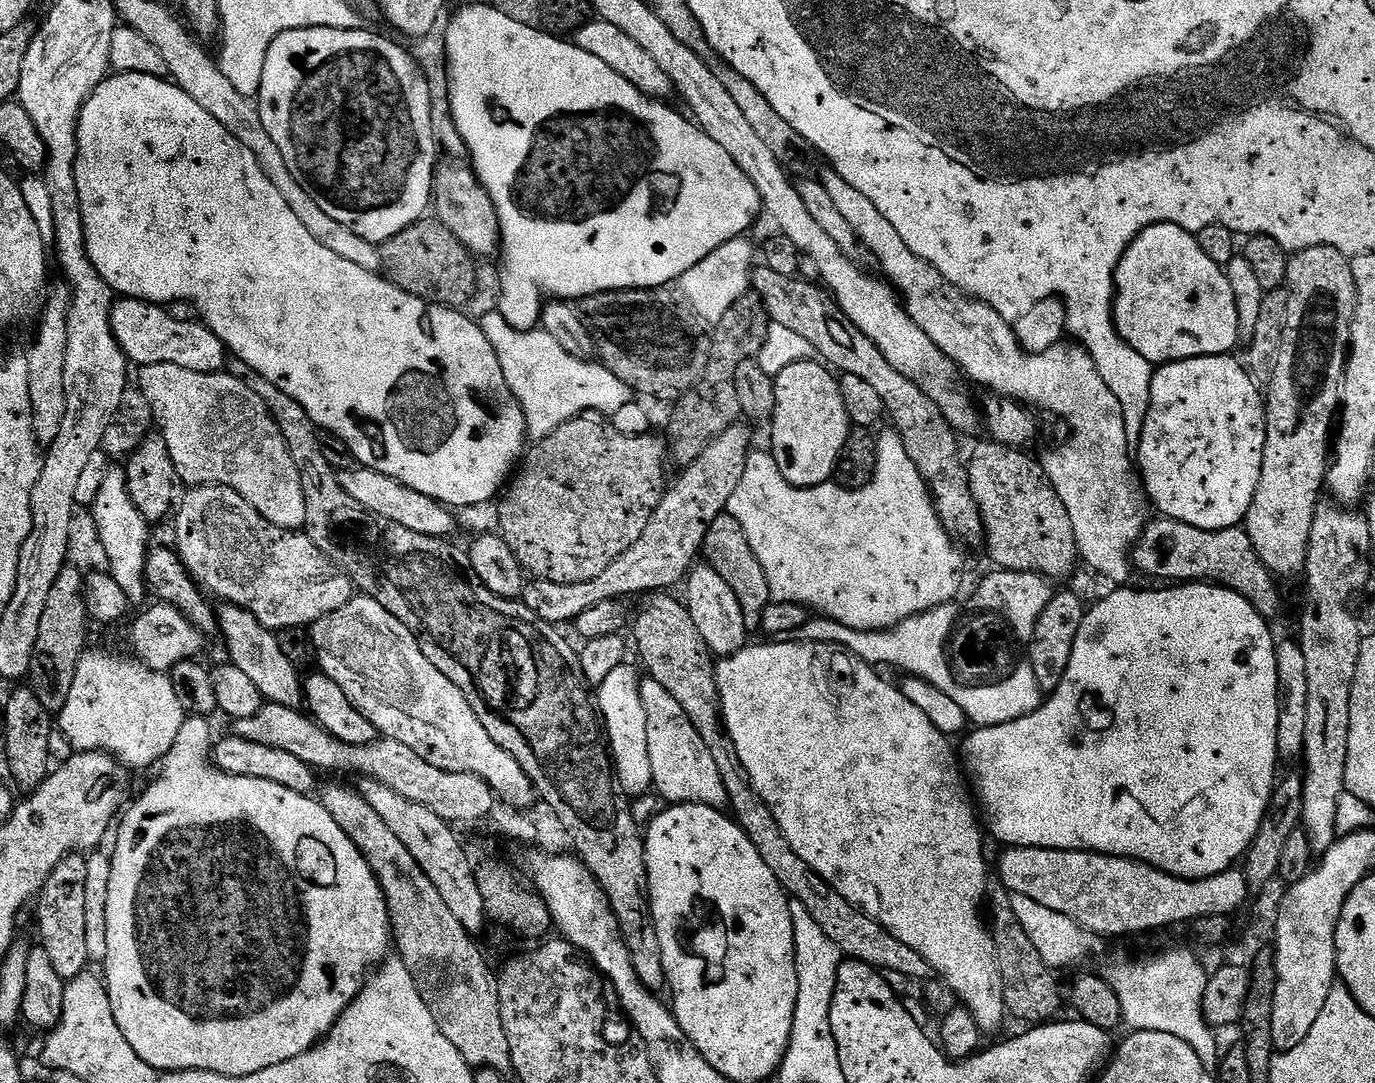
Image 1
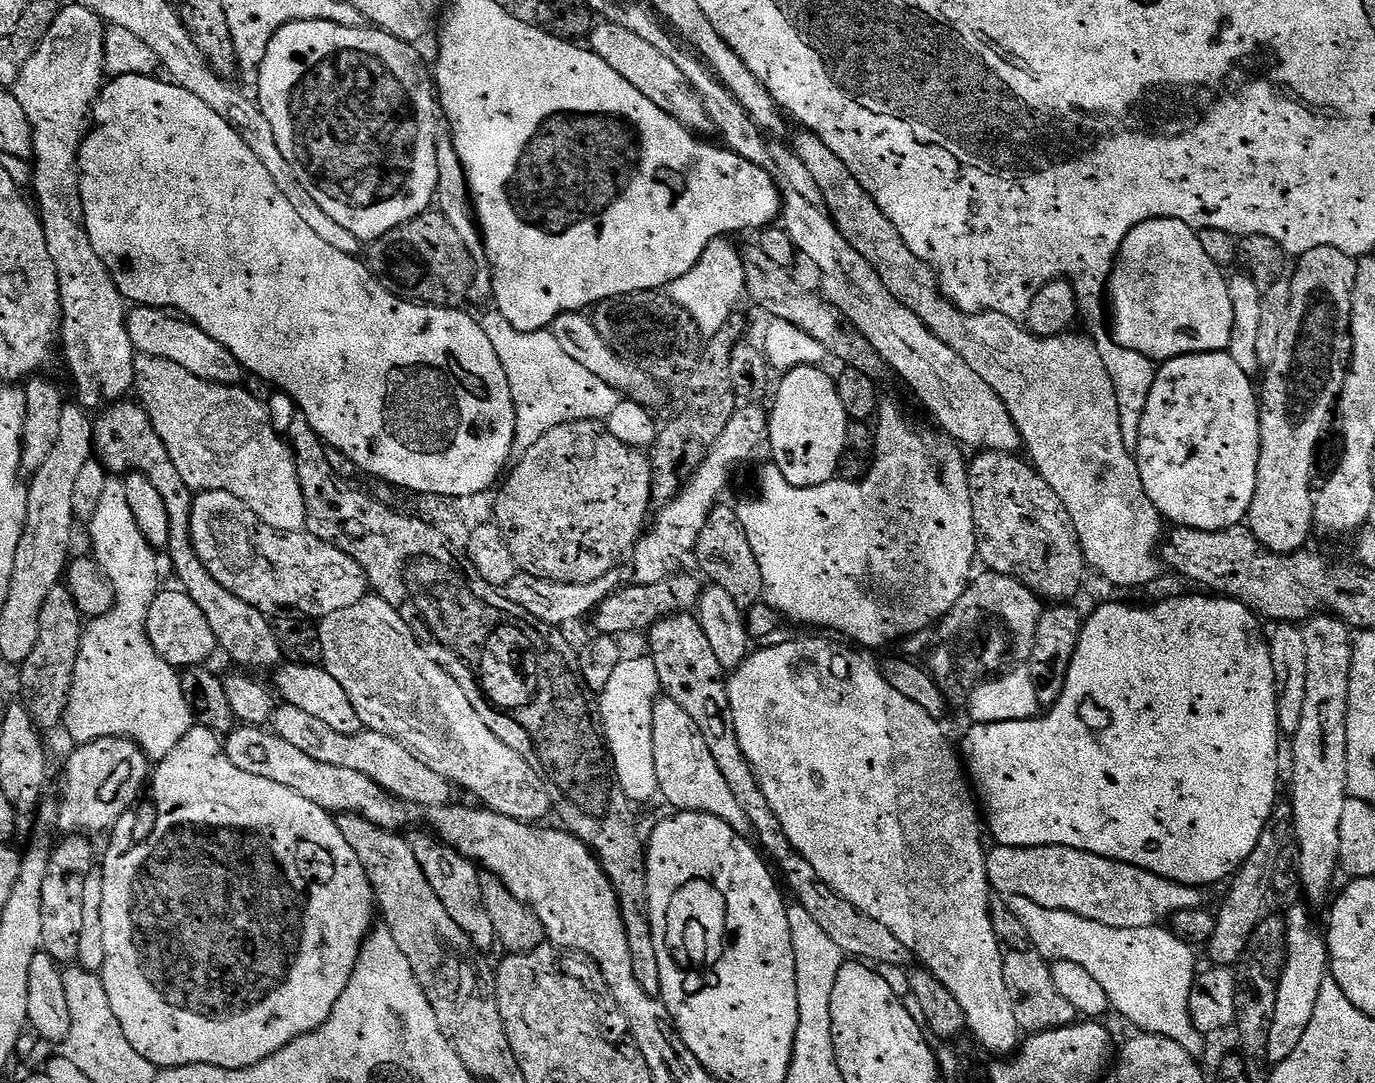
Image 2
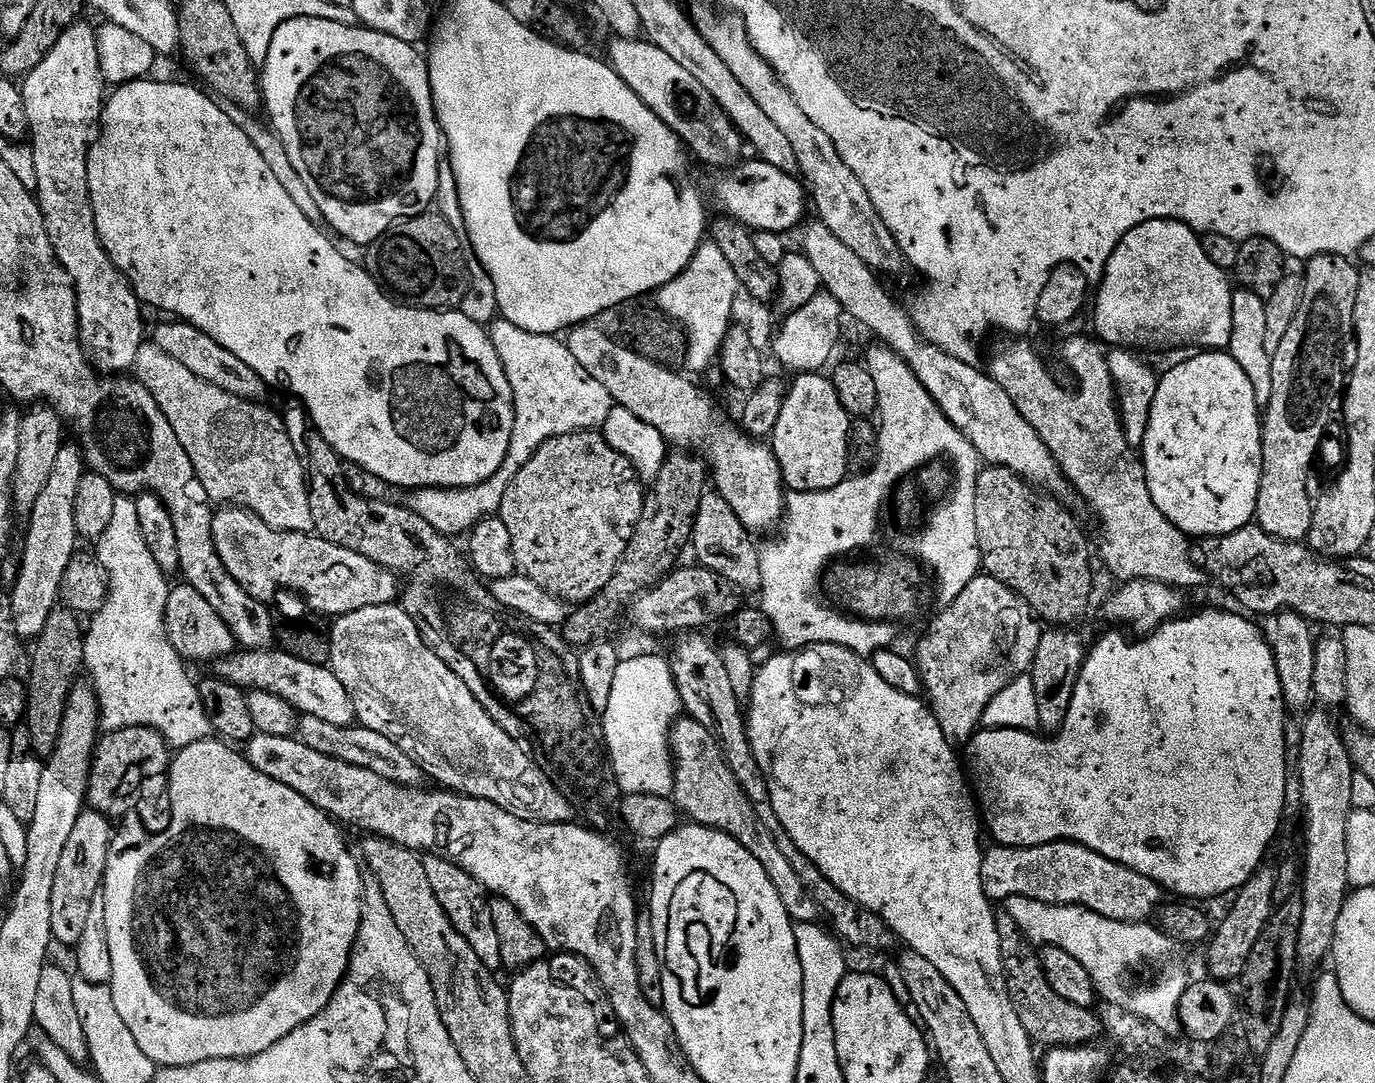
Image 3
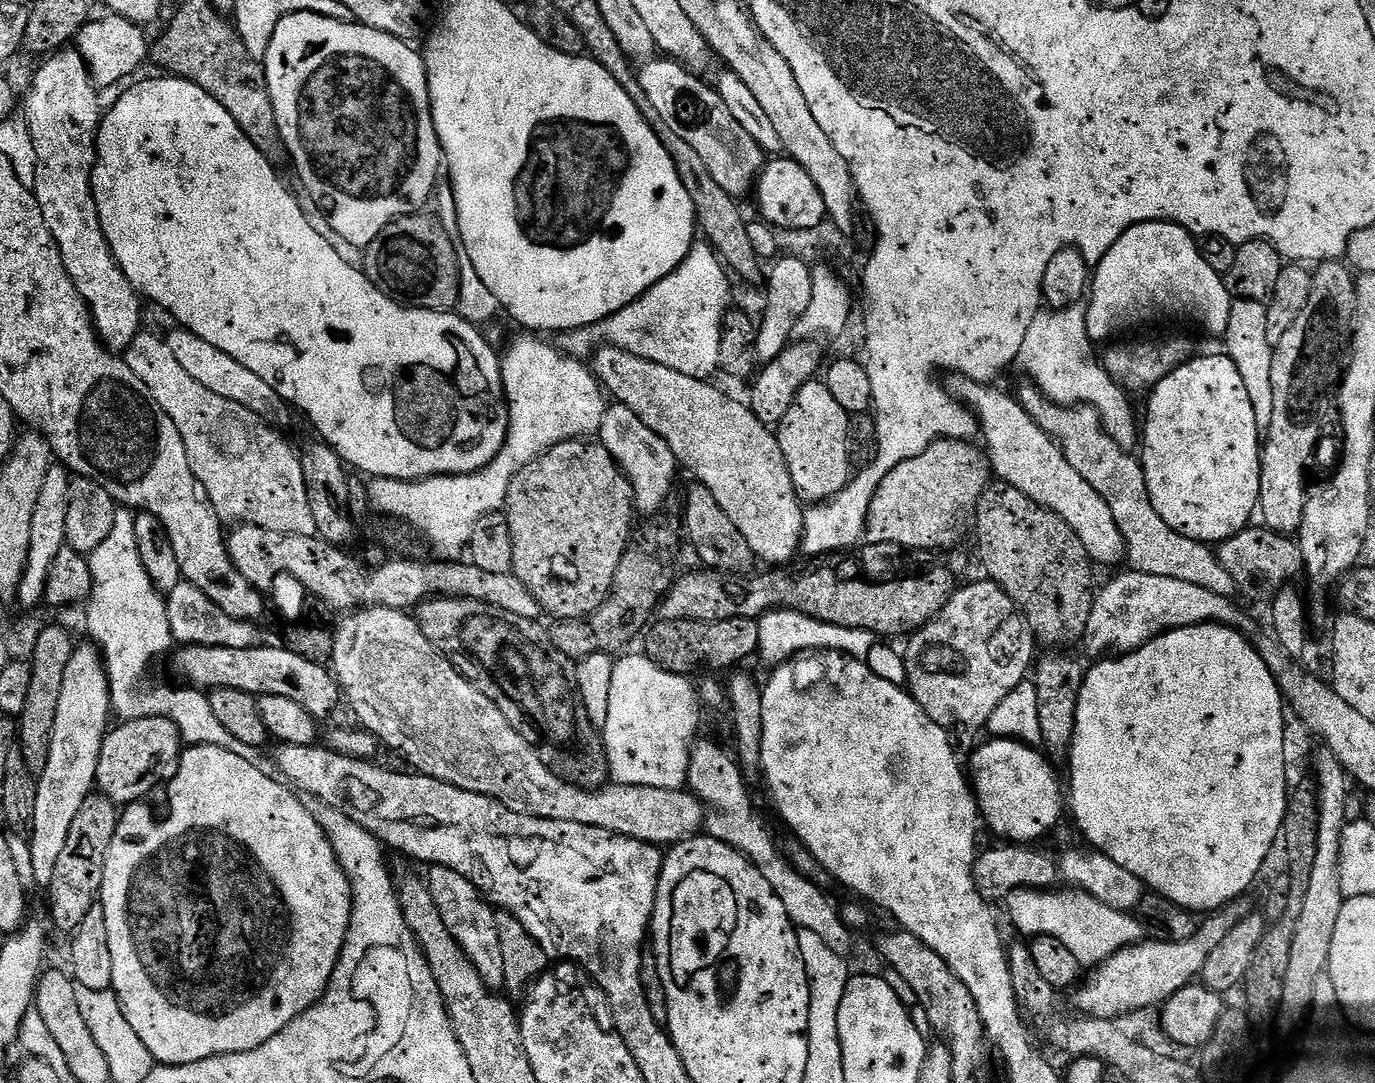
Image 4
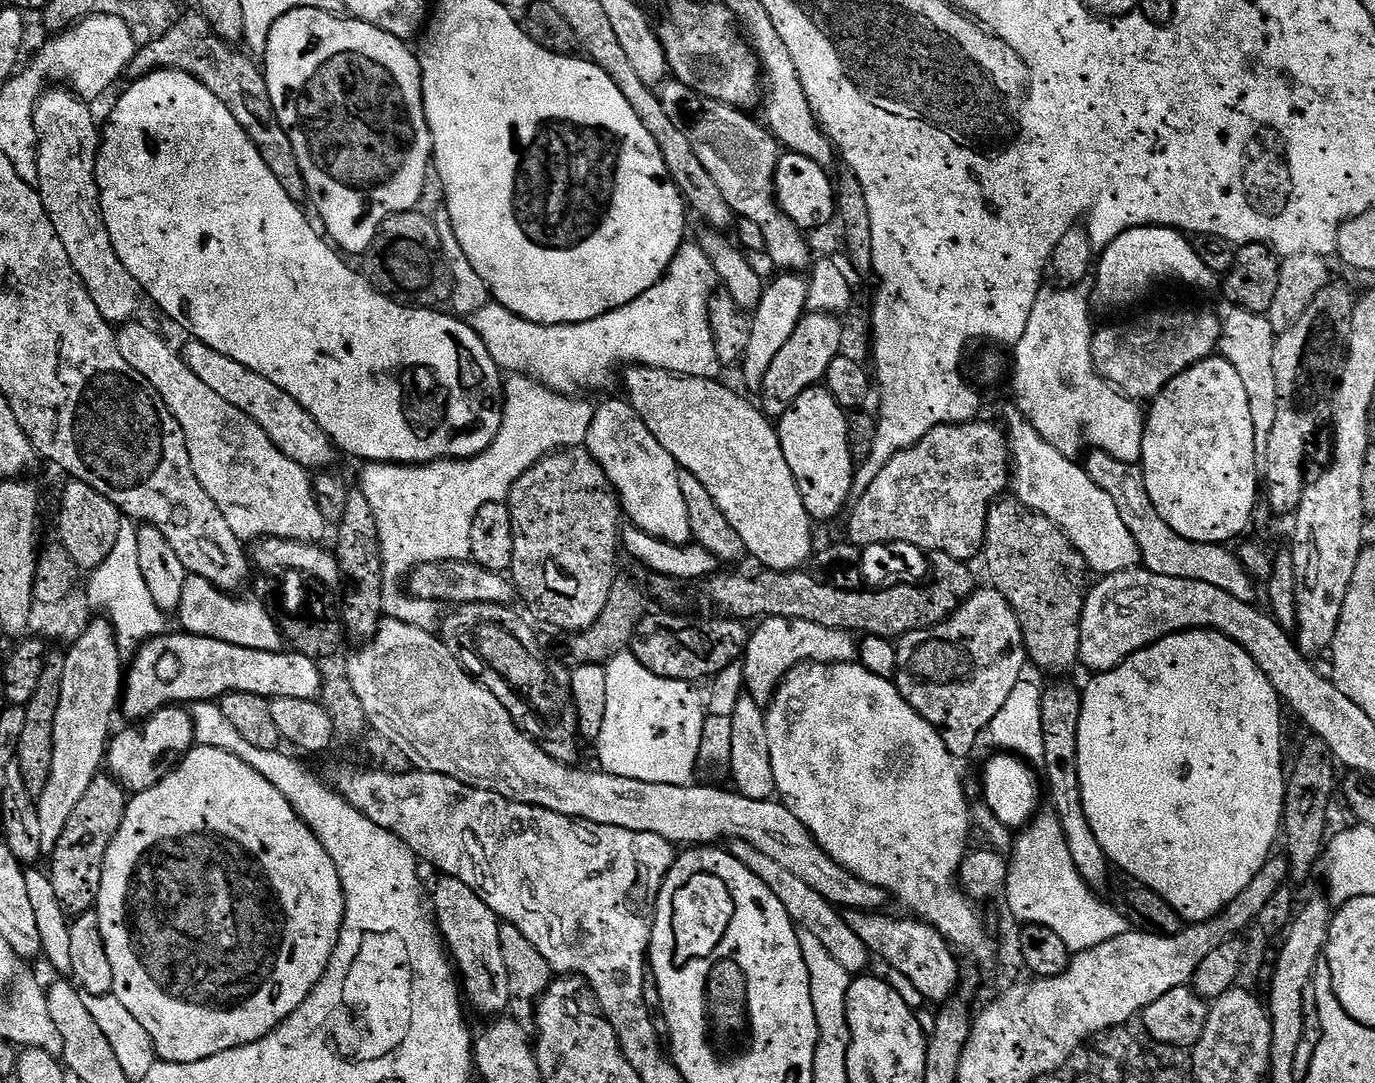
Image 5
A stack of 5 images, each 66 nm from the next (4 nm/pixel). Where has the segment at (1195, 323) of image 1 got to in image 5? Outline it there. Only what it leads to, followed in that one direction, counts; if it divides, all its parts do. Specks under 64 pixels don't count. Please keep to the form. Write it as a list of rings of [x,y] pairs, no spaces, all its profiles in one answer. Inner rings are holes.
[[[1155,226],[1131,228],[1118,234],[1118,238],[1099,253],[1094,280],[1095,276],[1096,289],[1091,289],[1090,296],[1097,309],[1128,308],[1159,280],[1181,280],[1192,288],[1208,288],[1214,280],[1214,273],[1198,258],[1195,243],[1185,233]]]

